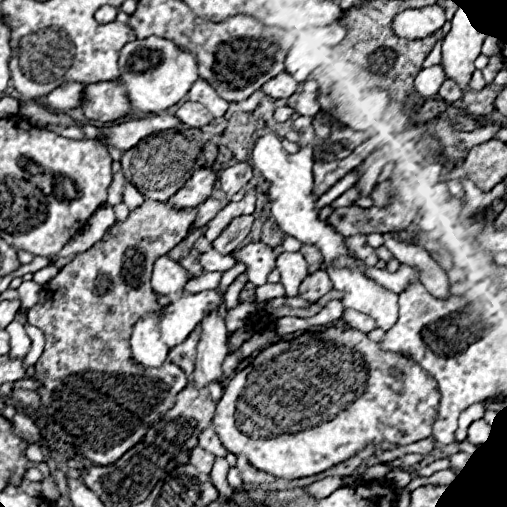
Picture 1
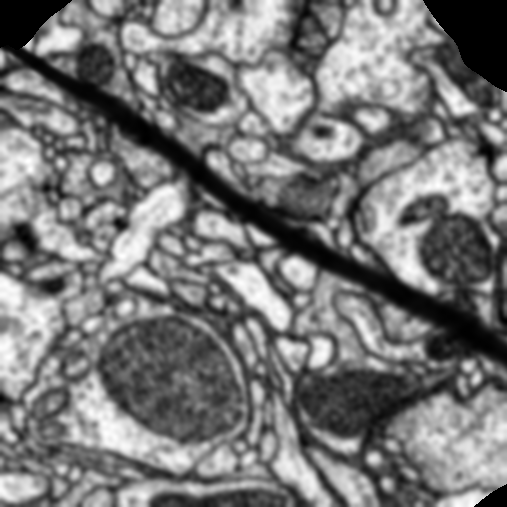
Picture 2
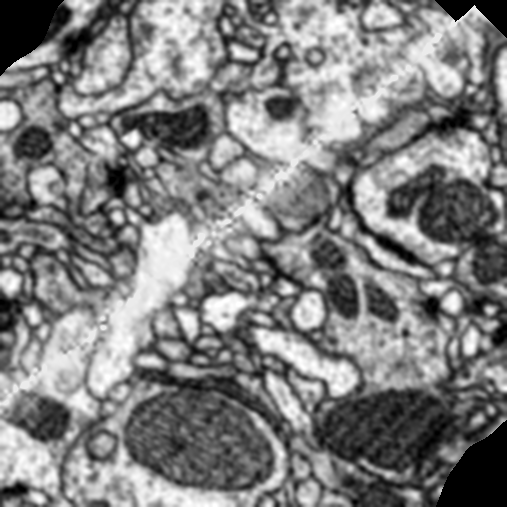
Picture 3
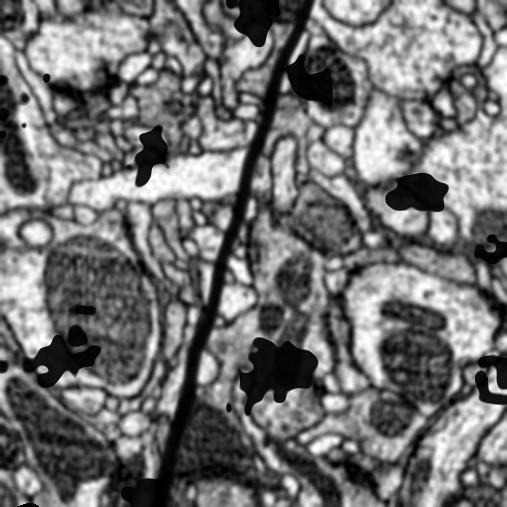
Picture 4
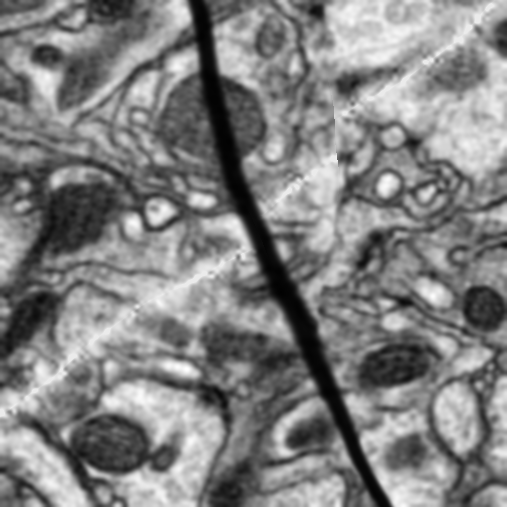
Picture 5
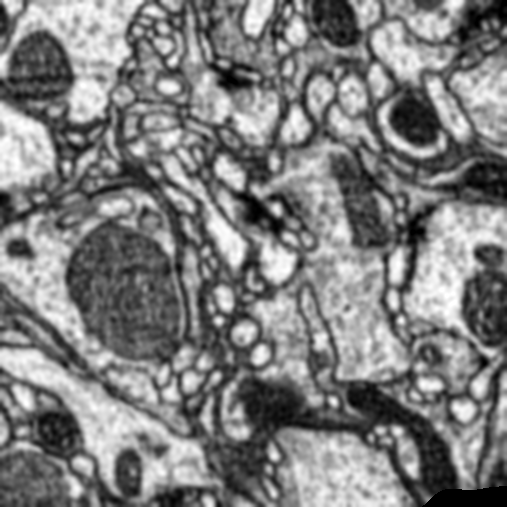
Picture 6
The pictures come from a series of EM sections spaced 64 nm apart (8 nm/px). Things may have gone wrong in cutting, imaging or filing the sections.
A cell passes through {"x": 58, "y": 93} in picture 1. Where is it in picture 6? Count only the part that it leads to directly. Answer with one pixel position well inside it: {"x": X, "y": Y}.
{"x": 447, "y": 107}

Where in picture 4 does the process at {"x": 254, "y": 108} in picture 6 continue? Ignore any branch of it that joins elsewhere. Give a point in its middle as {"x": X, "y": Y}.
{"x": 219, "y": 136}

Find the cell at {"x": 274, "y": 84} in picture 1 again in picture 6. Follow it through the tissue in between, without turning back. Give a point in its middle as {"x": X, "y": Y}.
{"x": 296, "y": 32}

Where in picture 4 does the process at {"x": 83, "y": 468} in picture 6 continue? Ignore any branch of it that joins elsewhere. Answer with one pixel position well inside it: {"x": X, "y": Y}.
{"x": 27, "y": 479}

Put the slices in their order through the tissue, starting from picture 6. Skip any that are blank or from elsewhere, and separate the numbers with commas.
6, 5, 2, 4, 3, 1

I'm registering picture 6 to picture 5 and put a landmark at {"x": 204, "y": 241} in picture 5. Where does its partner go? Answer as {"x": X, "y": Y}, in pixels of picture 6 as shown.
{"x": 258, "y": 282}

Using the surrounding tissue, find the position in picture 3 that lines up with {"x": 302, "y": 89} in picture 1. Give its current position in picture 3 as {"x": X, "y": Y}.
{"x": 132, "y": 164}

